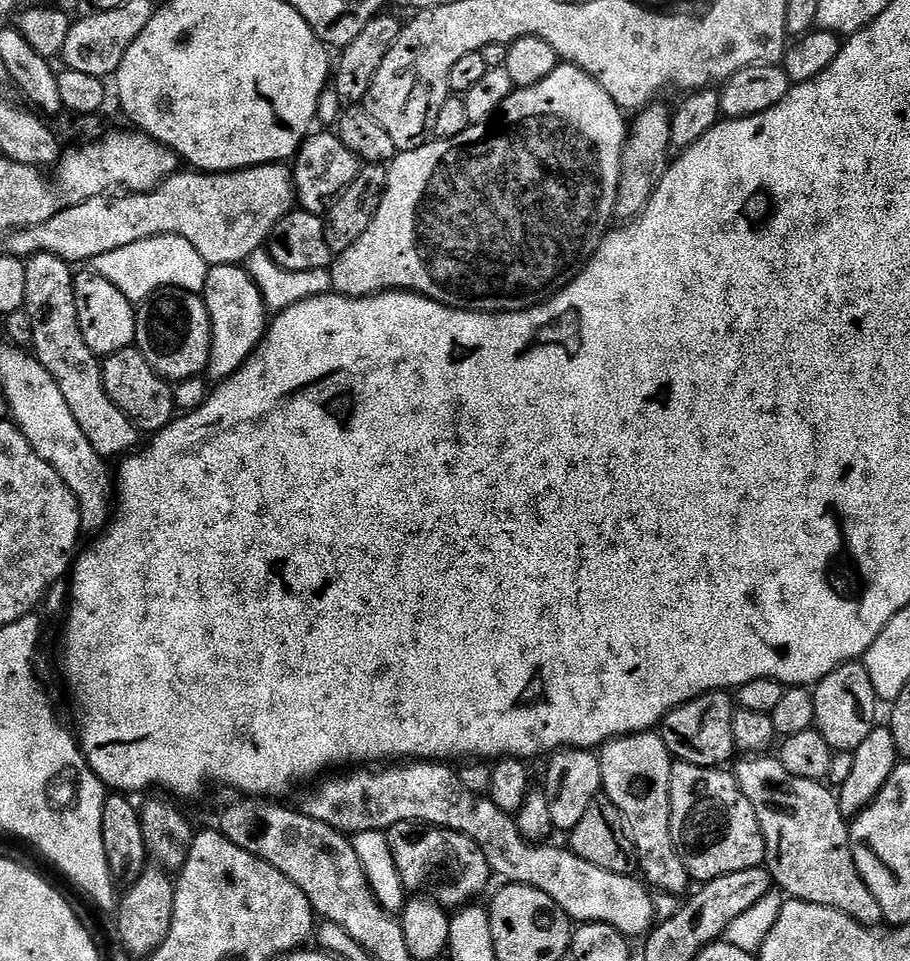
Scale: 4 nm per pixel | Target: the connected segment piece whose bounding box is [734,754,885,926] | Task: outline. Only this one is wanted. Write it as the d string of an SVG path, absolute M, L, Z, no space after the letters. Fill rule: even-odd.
M761 754L737 759L734 775L742 794L746 794L750 806L754 806L754 814L758 814L758 822L764 835L766 867L768 873L772 875L775 887L791 899L805 900L811 904L845 912L859 924L883 925L885 918L882 914L882 906L878 906L878 898L874 898L874 894L870 894L866 882L862 882L856 869L856 863L852 857L850 824L840 812L837 793L821 781L794 778L794 774L790 774L786 770L786 766L782 766L779 758L772 757L771 760L770 757L771 755Z

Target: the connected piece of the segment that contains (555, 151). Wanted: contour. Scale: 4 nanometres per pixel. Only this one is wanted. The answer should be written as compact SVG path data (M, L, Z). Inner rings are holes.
M567 62L557 63L553 72L534 86L516 88L510 100L506 108L508 125L501 130L500 136L480 140L477 144L460 144L464 142L459 139L432 138L392 157L388 164L386 190L380 199L378 214L374 214L374 222L366 226L366 234L362 234L354 246L335 257L334 288L339 295L374 296L378 292L407 290L418 292L421 296L431 296L449 308L467 308L470 312L521 312L523 308L543 304L549 299L550 293L555 294L566 287L592 259L609 231L608 223L614 220L616 189L620 187L620 159L626 139L625 113L616 105L614 98L602 90L594 77Z

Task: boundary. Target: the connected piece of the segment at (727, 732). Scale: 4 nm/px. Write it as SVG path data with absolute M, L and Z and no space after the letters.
M727 691L703 692L690 702L678 706L664 715L658 735L664 739L673 757L681 764L693 764L703 768L720 768L728 759L737 755L734 742L734 700Z

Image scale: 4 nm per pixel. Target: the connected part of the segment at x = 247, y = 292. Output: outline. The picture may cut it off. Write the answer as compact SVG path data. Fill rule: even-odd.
M218 264L208 269L202 293L212 319L212 345L207 375L219 382L233 376L255 353L266 331L266 305L264 295L256 284L256 277L247 267L238 264Z

